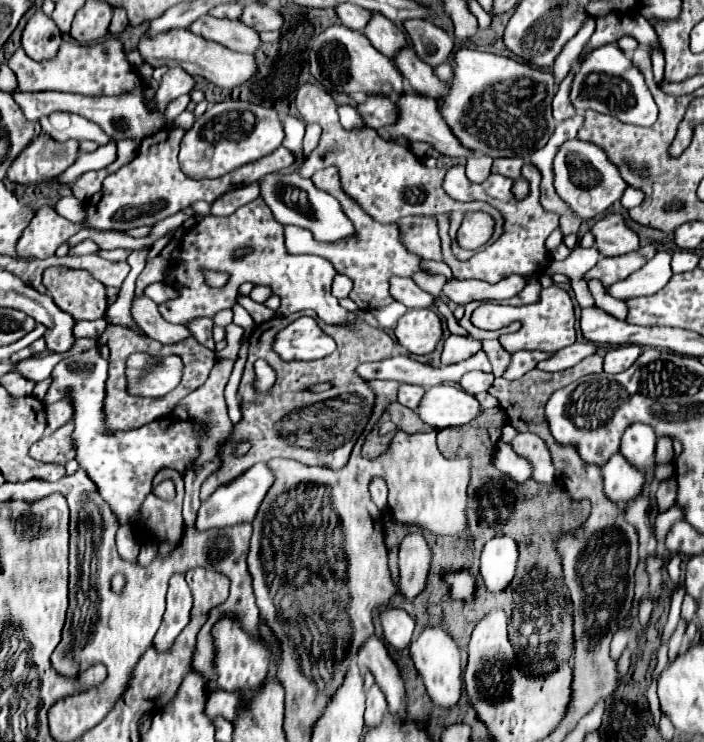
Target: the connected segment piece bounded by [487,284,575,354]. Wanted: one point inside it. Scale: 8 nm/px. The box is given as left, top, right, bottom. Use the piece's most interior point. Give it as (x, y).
(550, 324)

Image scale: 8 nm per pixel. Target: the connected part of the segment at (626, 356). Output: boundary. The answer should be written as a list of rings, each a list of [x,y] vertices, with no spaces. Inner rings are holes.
[[[619,346],[619,348],[613,348],[605,354],[605,372],[607,374],[619,374],[623,370],[627,370],[637,358],[639,354],[643,352],[641,346]]]

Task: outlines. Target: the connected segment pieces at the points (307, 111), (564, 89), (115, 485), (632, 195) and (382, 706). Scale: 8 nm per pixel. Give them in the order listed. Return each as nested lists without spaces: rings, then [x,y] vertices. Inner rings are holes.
[[[305,84],[299,88],[295,102],[305,122],[317,122],[323,128],[319,146],[303,160],[299,168],[299,174],[303,178],[311,178],[315,172],[335,166],[343,192],[377,222],[395,222],[403,216],[437,214],[449,214],[451,222],[459,222],[465,212],[469,212],[463,202],[455,202],[443,192],[441,180],[445,170],[425,168],[407,146],[401,146],[395,140],[383,140],[373,128],[345,130],[339,124],[337,106],[329,92],[321,90],[315,84]]]
[[[567,76],[563,80],[563,84],[559,86],[557,96],[553,98],[553,118],[557,122],[575,116],[575,108],[571,108],[571,102],[569,102],[569,84],[571,84],[571,76]]]
[[[89,350],[83,352],[81,356],[73,356],[59,362],[51,376],[53,376],[53,384],[43,402],[53,404],[59,400],[59,388],[71,388],[71,400],[75,406],[75,420],[73,420],[75,422],[73,438],[77,442],[75,460],[79,462],[79,466],[87,470],[87,476],[99,486],[99,494],[103,494],[103,500],[115,504],[111,508],[121,518],[121,524],[131,524],[139,510],[139,504],[145,500],[145,496],[151,490],[153,476],[163,466],[171,466],[183,472],[185,464],[193,456],[197,456],[195,424],[168,415],[139,430],[129,430],[129,432],[107,430],[103,426],[103,414],[101,414],[105,380],[107,380],[107,362],[101,358],[99,350]],[[89,444],[95,448],[85,448]]]
[[[627,188],[625,194],[623,194],[623,198],[621,198],[621,204],[625,208],[635,208],[641,202],[643,202],[643,192],[641,190],[635,190],[635,188]]]
[[[371,686],[367,690],[367,710],[365,710],[365,726],[377,726],[383,716],[387,712],[387,702],[385,702],[385,694],[381,692],[379,686]]]

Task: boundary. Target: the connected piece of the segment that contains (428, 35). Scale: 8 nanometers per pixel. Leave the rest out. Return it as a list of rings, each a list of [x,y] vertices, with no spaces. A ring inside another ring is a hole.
[[[405,20],[405,32],[413,40],[413,48],[423,62],[429,66],[437,66],[451,56],[453,40],[447,36],[445,30],[437,28],[427,20]]]

